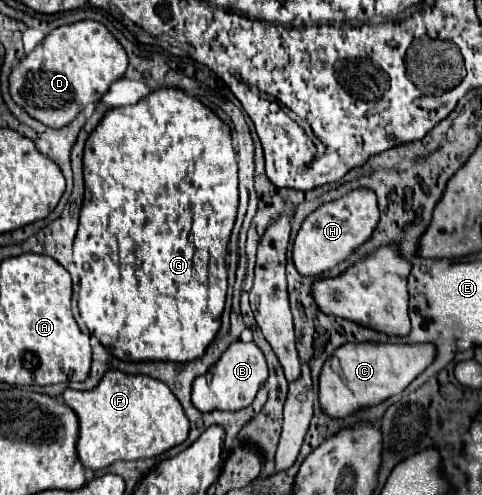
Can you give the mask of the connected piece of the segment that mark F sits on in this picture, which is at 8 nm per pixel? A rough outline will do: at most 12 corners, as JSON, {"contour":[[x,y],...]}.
{"contour":[[108,370],[62,394],[90,470],[158,456],[188,438],[156,378]]}

